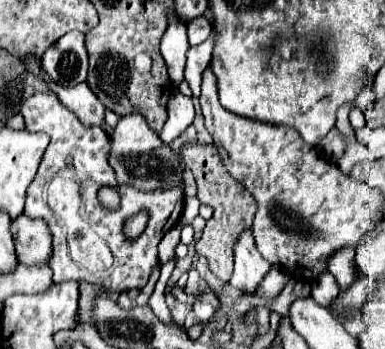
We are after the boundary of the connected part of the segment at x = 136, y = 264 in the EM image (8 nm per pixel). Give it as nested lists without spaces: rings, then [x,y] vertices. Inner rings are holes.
[[[39,92],[27,98],[21,106],[21,114],[29,132],[37,130],[51,136],[51,144],[43,156],[39,172],[27,190],[25,214],[29,218],[45,220],[51,228],[53,252],[47,264],[53,270],[53,282],[59,284],[65,280],[91,280],[103,292],[143,288],[143,284],[147,284],[149,280],[153,266],[159,262],[157,244],[161,242],[163,234],[179,222],[185,196],[183,186],[179,184],[169,190],[141,192],[127,184],[117,184],[115,172],[107,164],[109,136],[99,126],[83,126],[79,118],[71,110],[67,110],[53,92]],[[103,186],[119,188],[121,204],[117,210],[109,210],[99,202],[97,192]],[[141,210],[149,212],[149,224],[137,240],[129,242],[123,236],[123,222],[131,214],[137,214]]]

